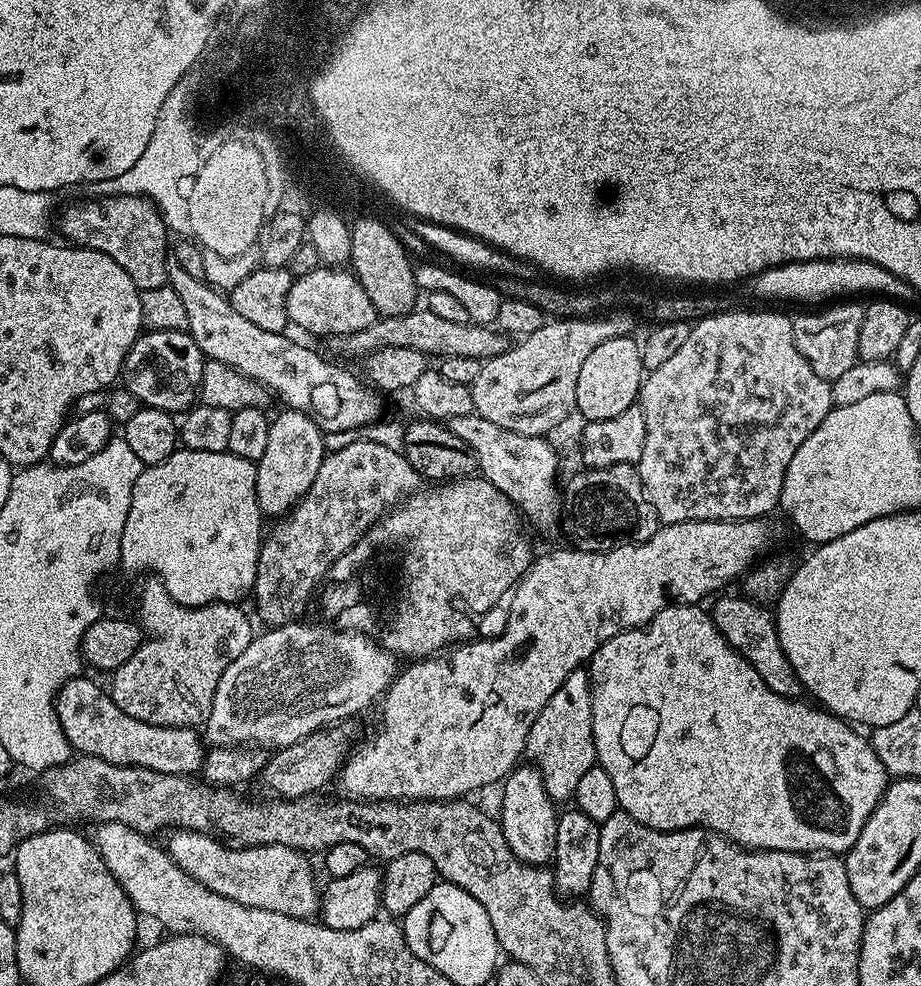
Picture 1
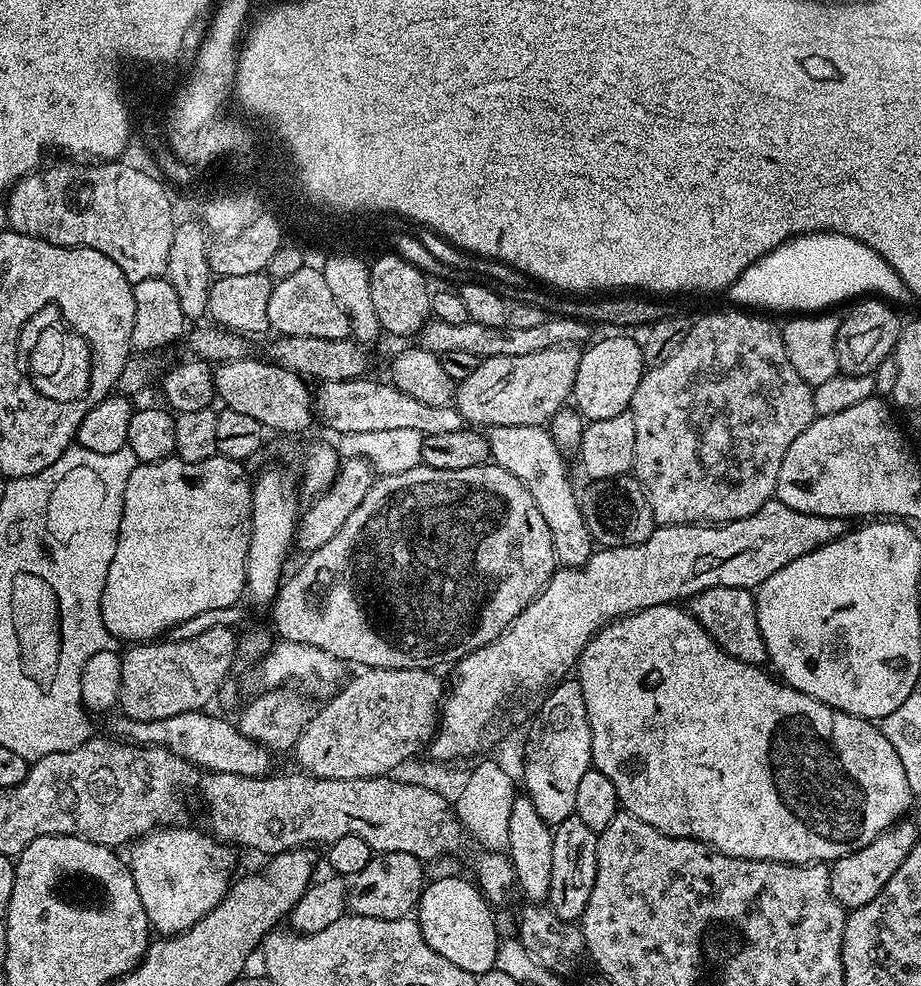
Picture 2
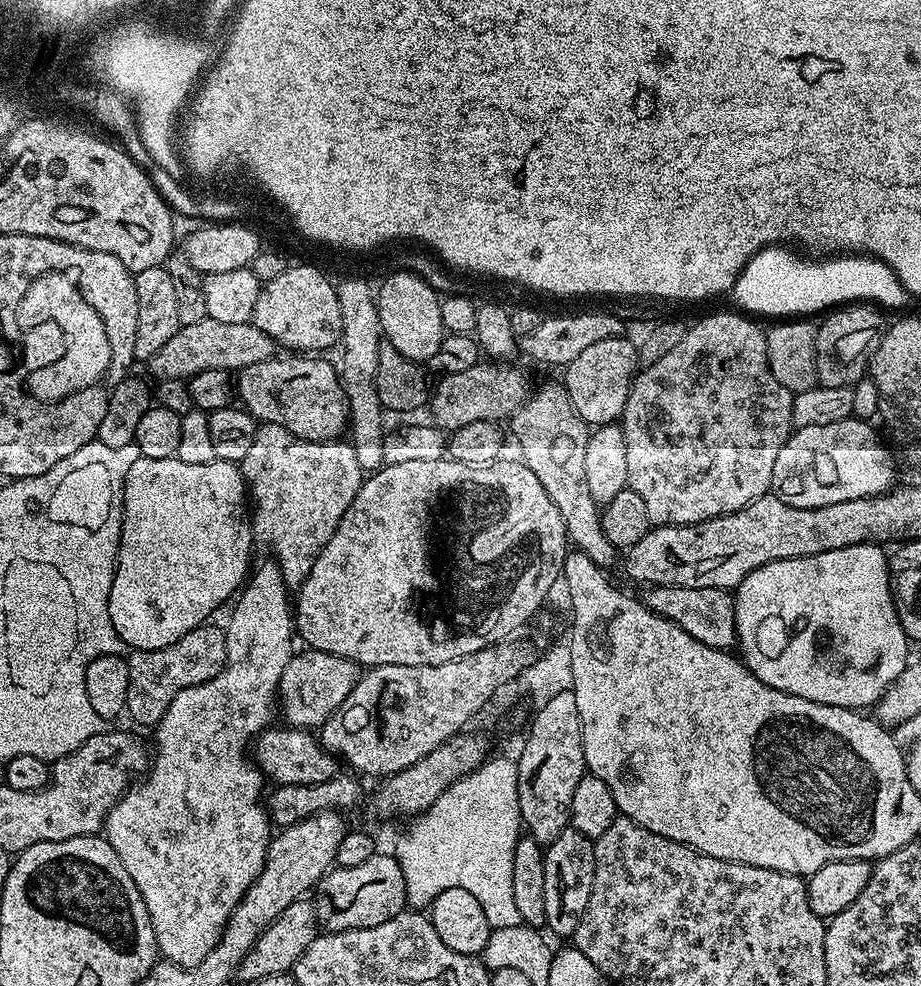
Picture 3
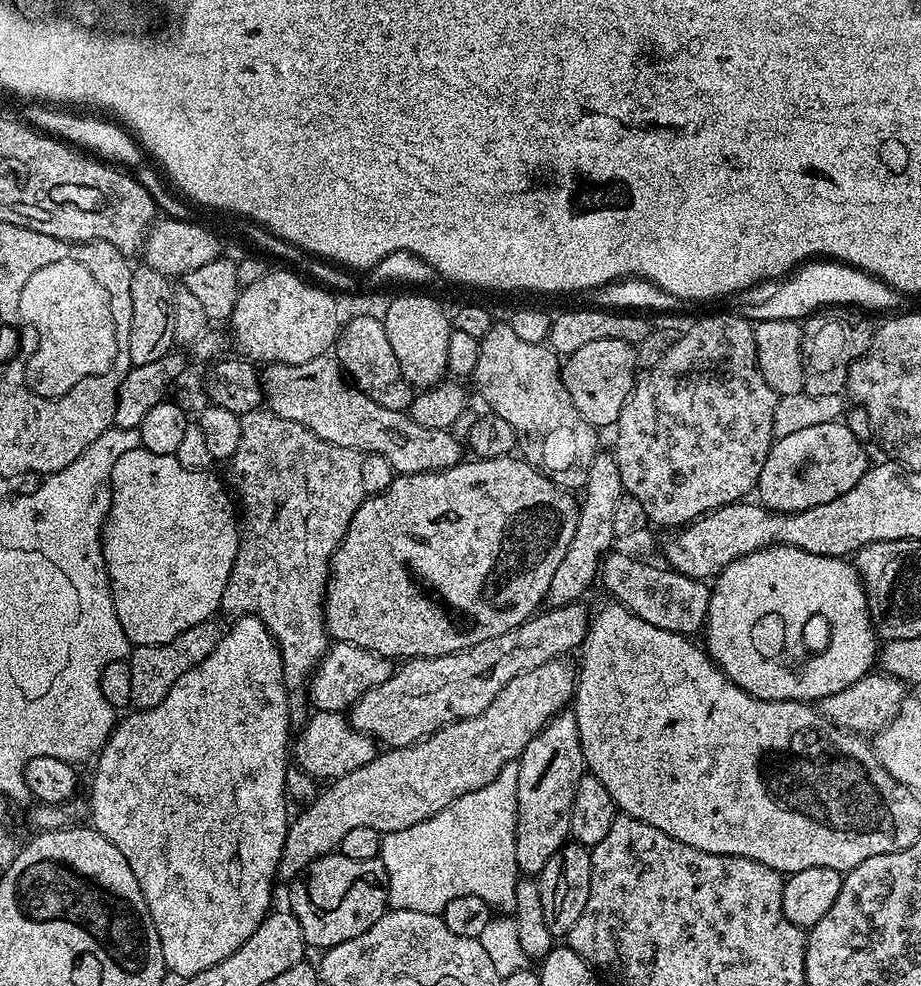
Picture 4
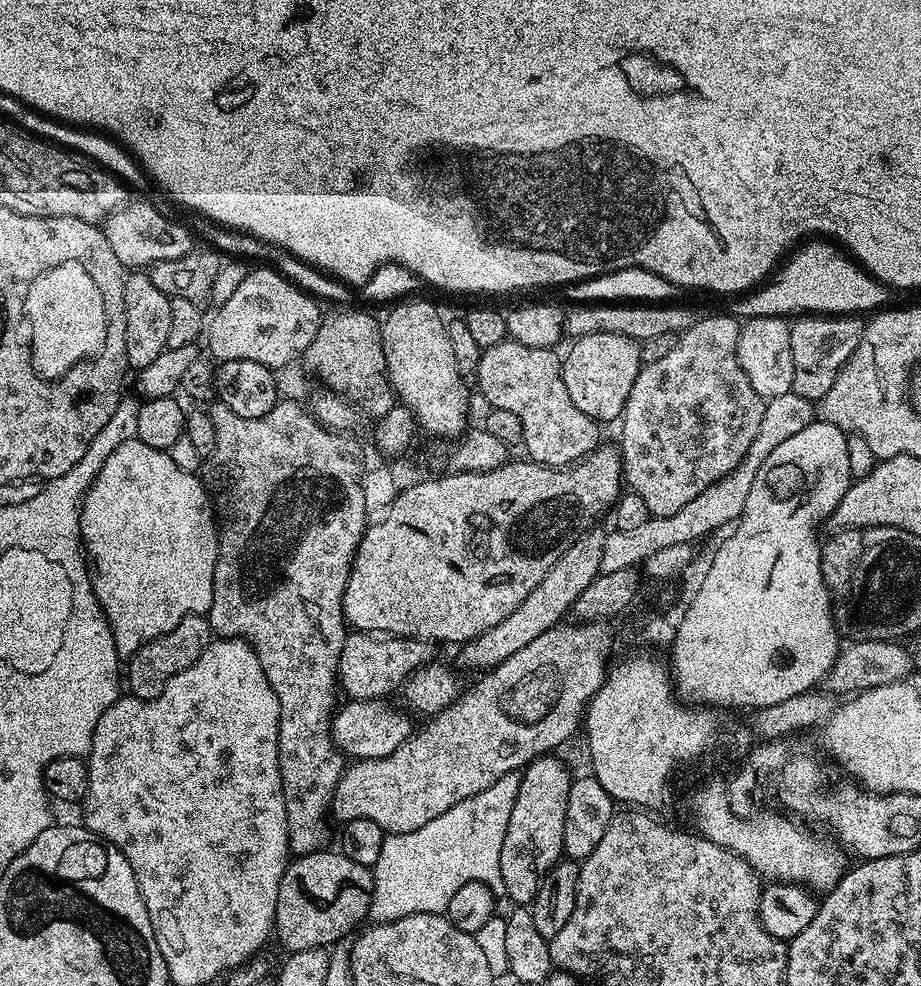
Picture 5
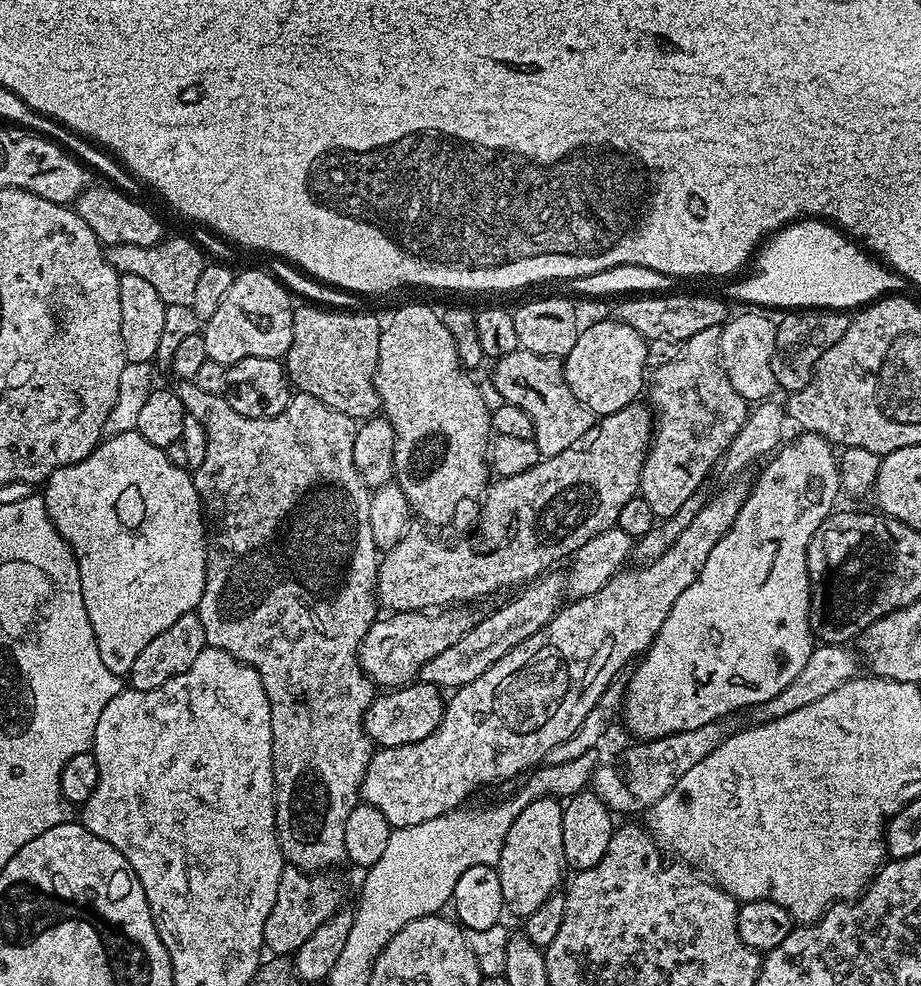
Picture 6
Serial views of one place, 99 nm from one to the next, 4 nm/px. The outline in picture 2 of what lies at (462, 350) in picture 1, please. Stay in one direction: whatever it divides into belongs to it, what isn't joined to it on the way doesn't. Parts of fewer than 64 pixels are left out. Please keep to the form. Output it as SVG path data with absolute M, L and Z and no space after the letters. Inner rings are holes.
M564 316L545 318L542 326L533 327L510 326L507 323L502 326L486 326L470 319L462 326L450 326L450 322L432 318L422 326L418 334L418 344L439 357L446 355L450 350L467 350L470 354L479 356L481 360L503 356L518 358L518 354L538 354L538 350L550 350L557 346L583 345L589 339L588 330L589 325L582 320Z

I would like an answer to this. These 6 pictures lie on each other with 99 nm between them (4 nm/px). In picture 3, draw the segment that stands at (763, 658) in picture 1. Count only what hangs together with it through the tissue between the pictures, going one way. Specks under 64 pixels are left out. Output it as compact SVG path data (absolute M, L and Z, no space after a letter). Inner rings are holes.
M694 586L649 587L642 599L644 606L654 614L682 626L690 638L702 642L711 648L732 650L737 647L736 638L736 602L733 593L727 588L695 588Z

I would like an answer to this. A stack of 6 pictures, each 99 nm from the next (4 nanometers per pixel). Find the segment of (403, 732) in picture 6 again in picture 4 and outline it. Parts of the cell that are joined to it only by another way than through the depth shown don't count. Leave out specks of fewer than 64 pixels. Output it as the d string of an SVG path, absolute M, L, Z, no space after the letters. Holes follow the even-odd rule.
M313 711L302 727L304 733L294 740L294 764L317 781L331 782L342 778L366 766L366 762L374 762L378 754L377 741L358 731L345 713Z

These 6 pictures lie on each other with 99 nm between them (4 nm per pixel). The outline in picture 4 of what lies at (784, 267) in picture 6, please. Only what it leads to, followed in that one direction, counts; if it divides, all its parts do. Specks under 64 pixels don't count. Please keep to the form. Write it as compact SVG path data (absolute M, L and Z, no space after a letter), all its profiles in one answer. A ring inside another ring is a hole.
M808 262L795 269L765 300L757 304L748 304L742 309L745 320L795 320L807 318L817 310L824 310L827 304L857 304L857 309L872 312L884 312L892 308L898 299L896 289L877 280L858 268L839 262ZM785 283L785 284L784 284ZM784 284L784 285L783 285ZM864 308L869 308L864 309ZM872 311L872 312L871 312Z

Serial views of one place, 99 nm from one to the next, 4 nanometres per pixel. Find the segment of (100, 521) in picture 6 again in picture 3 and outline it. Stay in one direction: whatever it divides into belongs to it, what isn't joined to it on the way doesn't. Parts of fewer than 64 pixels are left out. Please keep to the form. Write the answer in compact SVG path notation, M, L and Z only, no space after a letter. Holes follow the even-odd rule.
M140 455L138 462L130 466L130 474L126 474L124 479L124 517L120 531L120 553L116 556L116 577L110 586L110 602L108 603L110 622L114 622L114 630L118 638L122 638L122 642L126 642L129 649L138 652L162 650L178 642L178 638L190 634L190 630L211 621L212 612L218 611L224 603L227 605L243 589L250 575L250 565L253 563L252 543L254 543L254 537L250 523L250 508L246 503L246 485L239 463L217 459L214 462L206 462L202 466L193 466L191 462L182 462L175 456L146 458Z

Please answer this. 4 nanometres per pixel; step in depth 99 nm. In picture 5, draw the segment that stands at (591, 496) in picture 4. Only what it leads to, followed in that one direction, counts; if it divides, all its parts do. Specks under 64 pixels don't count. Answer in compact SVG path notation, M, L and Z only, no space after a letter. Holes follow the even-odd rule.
M593 526L580 535L570 550L566 550L566 554L562 554L562 558L550 566L550 574L546 574L546 578L534 586L526 602L522 602L522 606L518 606L510 618L502 618L498 626L478 634L478 638L462 645L459 649L461 666L480 668L479 670L496 668L503 660L510 658L510 654L518 654L522 646L530 646L538 634L546 634L546 630L561 623L571 613L574 602L578 602L578 594L582 594L582 590L586 590L586 586L590 586L590 582L594 582L594 578L600 575L605 535L605 529L600 529L600 526Z

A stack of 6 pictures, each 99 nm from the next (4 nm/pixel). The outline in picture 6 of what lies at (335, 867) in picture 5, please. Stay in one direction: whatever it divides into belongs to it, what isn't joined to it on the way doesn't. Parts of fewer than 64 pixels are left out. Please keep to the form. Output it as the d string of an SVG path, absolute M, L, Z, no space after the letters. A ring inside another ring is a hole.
M285 866L282 878L278 878L278 898L274 898L274 907L266 918L264 927L264 947L273 957L291 957L322 922L345 907L344 884L338 877L325 870L315 874L304 872L301 868Z

